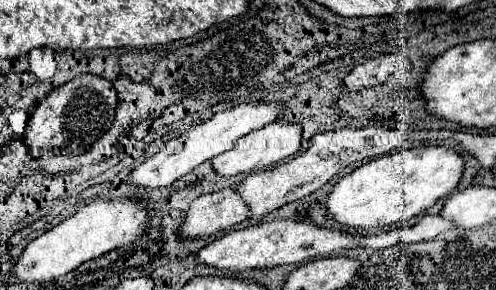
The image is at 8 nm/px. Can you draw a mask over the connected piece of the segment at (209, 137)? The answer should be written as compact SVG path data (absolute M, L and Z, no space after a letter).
M242 103L238 107L232 107L232 109L226 109L226 111L220 111L216 113L210 121L202 123L202 125L196 125L194 129L182 133L180 137L168 141L164 145L162 151L158 151L156 155L152 155L150 159L146 159L142 165L138 165L130 177L126 179L126 183L134 183L134 185L140 185L140 187L168 187L172 185L178 177L190 173L194 167L198 167L200 163L224 153L224 151L230 151L236 141L240 137L244 137L246 133L254 131L254 129L262 129L274 121L278 121L286 111L286 105L284 103Z

